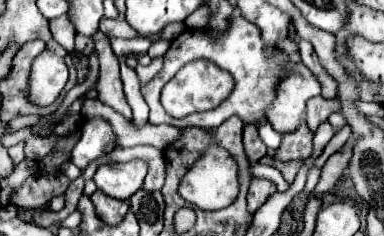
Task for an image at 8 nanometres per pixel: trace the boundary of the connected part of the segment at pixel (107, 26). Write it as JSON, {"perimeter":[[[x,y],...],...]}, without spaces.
{"perimeter":[[[102,18],[100,20],[100,30],[108,38],[114,38],[114,36],[120,36],[120,38],[138,38],[138,32],[134,32],[124,20],[108,20],[108,18]]]}

